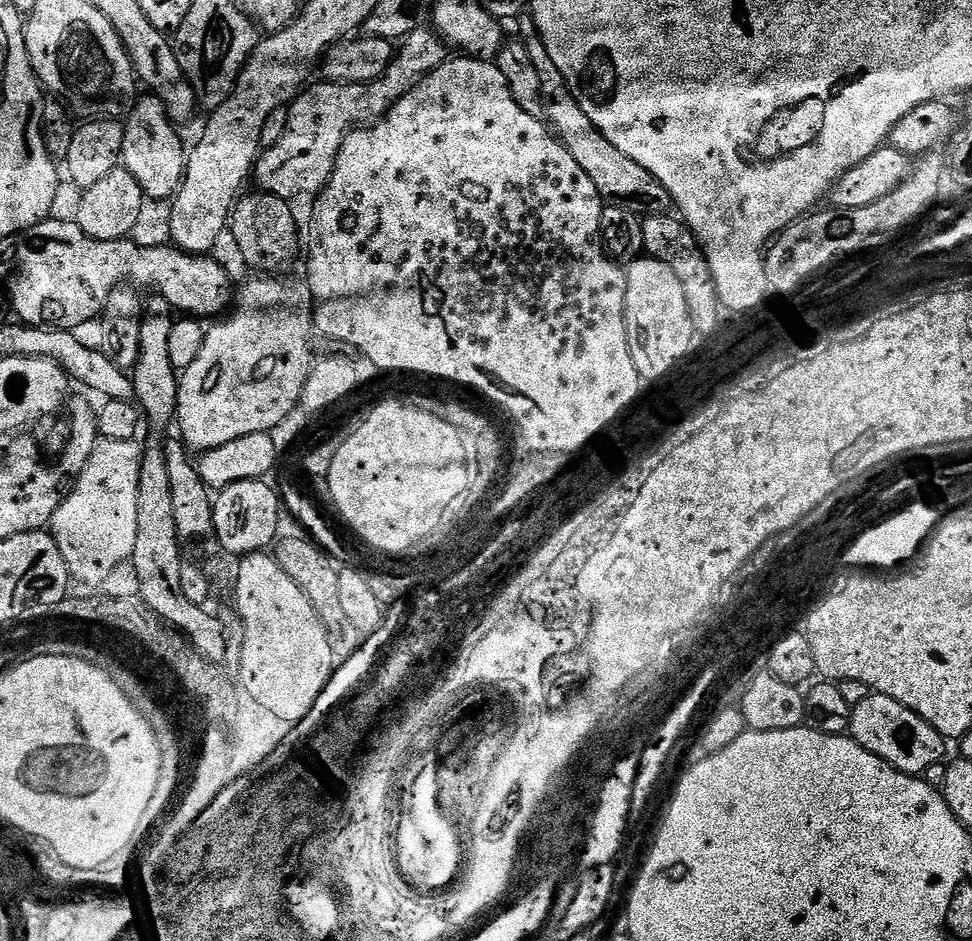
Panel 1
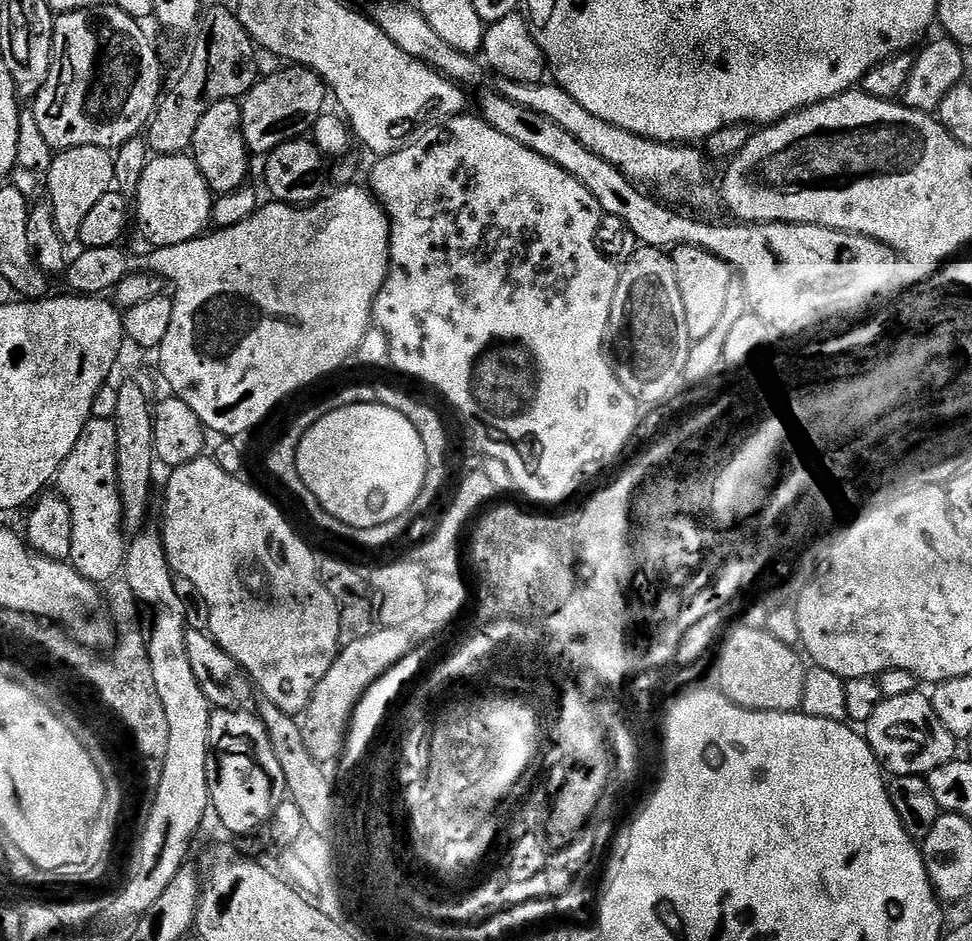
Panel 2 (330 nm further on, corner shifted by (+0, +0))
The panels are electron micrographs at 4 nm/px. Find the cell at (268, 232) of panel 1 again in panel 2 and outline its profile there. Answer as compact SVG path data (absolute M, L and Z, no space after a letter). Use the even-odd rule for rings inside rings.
M223 100L210 106L210 110L202 114L202 122L198 122L198 130L194 130L190 155L195 160L198 170L202 170L213 193L236 192L249 183L250 153L243 138L243 110L237 101Z

